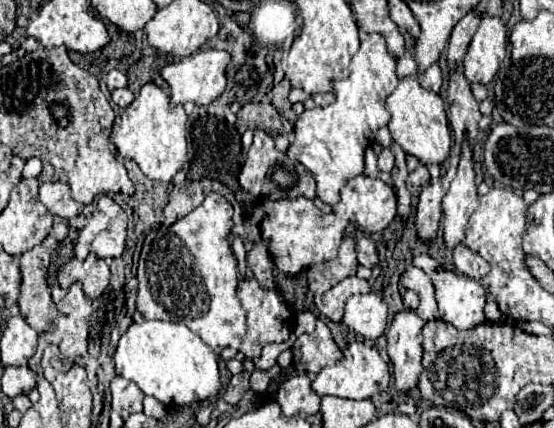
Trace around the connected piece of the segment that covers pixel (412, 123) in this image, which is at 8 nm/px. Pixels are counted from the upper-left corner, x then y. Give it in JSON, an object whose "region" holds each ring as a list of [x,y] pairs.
{"region":[[[407,76],[399,80],[399,86],[389,94],[385,102],[391,120],[387,124],[393,142],[397,142],[407,154],[419,158],[425,166],[427,164],[441,164],[451,150],[451,130],[445,116],[445,104],[439,94],[425,90],[415,76]]]}

